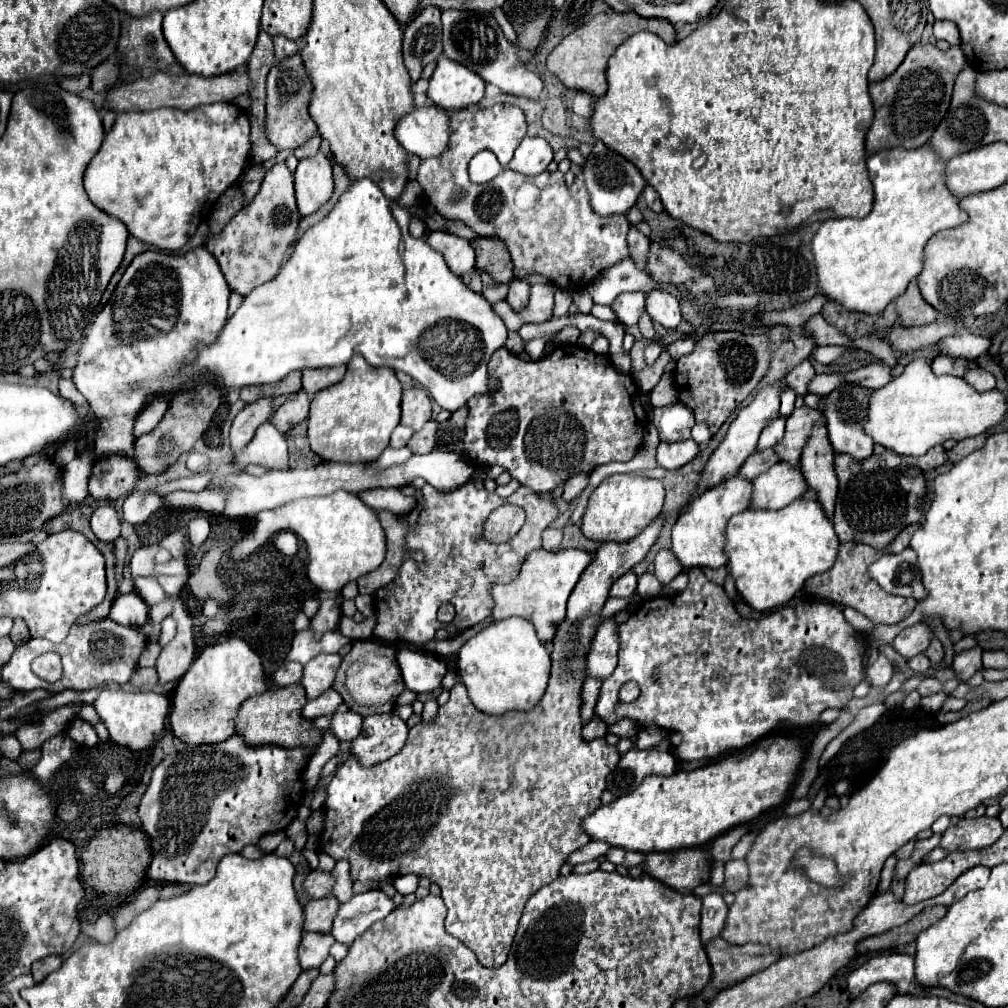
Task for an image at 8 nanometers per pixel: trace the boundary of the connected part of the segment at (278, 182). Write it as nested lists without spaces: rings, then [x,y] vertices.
[[[285,162],[275,164],[271,170],[267,170],[261,190],[253,202],[237,212],[237,216],[231,218],[219,236],[211,236],[207,240],[207,250],[217,258],[227,284],[241,296],[247,296],[253,288],[273,280],[289,254],[289,246],[295,240],[301,218],[295,204],[293,179],[294,175],[289,172]]]

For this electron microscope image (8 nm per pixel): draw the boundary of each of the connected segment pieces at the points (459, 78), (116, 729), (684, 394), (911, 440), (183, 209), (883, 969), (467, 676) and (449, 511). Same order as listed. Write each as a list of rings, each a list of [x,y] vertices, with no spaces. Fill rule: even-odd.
[[[441,56],[437,60],[437,68],[429,80],[427,96],[429,100],[443,108],[465,108],[477,104],[485,94],[485,82],[481,76],[465,68],[463,64]]]
[[[103,690],[101,696],[95,700],[95,710],[101,716],[101,722],[107,726],[111,740],[119,746],[131,750],[145,750],[159,742],[165,734],[165,718],[169,714],[169,698],[157,692],[109,692]]]
[[[707,332],[697,348],[677,360],[675,384],[679,390],[679,402],[689,406],[697,422],[709,426],[711,434],[717,434],[729,414],[757,388],[765,370],[769,368],[771,344],[765,336],[749,336],[741,332]]]
[[[913,358],[903,374],[895,380],[891,380],[891,384],[885,384],[883,388],[871,390],[871,398],[869,398],[869,412],[867,412],[867,424],[865,424],[865,434],[869,434],[873,438],[875,444],[881,444],[887,450],[893,450],[895,454],[901,456],[923,456],[929,448],[943,444],[945,440],[953,438],[953,440],[965,440],[977,434],[985,434],[987,430],[999,426],[1003,422],[1007,414],[1007,400],[1003,396],[1001,390],[993,388],[987,392],[977,392],[975,388],[971,388],[963,378],[955,378],[955,376],[935,376],[931,370],[931,364],[927,358]]]
[[[209,104],[181,112],[161,108],[151,112],[123,112],[85,172],[89,200],[109,216],[121,220],[141,242],[161,250],[179,250],[207,218],[217,198],[241,178],[249,156],[249,118],[233,104]]]
[[[877,954],[847,978],[851,996],[859,996],[867,986],[887,980],[897,986],[899,994],[913,994],[915,988],[915,958],[909,954]]]
[[[507,618],[465,642],[459,650],[457,668],[475,708],[487,714],[505,714],[509,710],[529,710],[541,700],[549,680],[551,658],[533,632],[533,624],[523,618]]]
[[[473,482],[451,492],[439,492],[427,484],[423,488],[423,496],[425,508],[421,510],[419,520],[409,526],[405,534],[405,548],[423,550],[425,568],[417,568],[415,560],[407,552],[395,580],[375,592],[377,624],[373,632],[385,642],[397,642],[399,638],[421,646],[433,640],[435,632],[441,628],[437,610],[445,602],[455,606],[455,620],[447,624],[447,632],[451,638],[459,636],[473,624],[483,622],[495,606],[491,598],[491,586],[499,582],[511,582],[519,574],[527,554],[541,548],[543,530],[559,514],[553,498],[543,498],[527,486],[521,486],[509,498],[501,498],[495,492],[487,492],[485,488],[477,490]],[[501,504],[520,506],[525,510],[527,520],[523,524],[523,530],[519,530],[519,534],[509,542],[485,544],[485,540],[479,538],[483,522]]]

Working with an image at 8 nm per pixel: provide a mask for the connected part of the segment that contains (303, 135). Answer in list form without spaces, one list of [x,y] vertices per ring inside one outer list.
[[[299,52],[279,60],[271,68],[267,76],[267,138],[279,152],[299,148],[317,132],[317,124],[311,120],[307,112],[311,92],[313,82],[309,78],[307,68],[303,66]]]

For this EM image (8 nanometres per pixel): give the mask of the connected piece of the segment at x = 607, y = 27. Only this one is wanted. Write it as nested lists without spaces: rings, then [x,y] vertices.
[[[605,12],[605,14],[597,14],[593,16],[587,24],[583,24],[581,28],[577,28],[577,32],[571,32],[547,58],[547,68],[549,72],[553,72],[567,88],[573,90],[583,90],[587,94],[593,96],[603,96],[607,92],[607,78],[605,78],[605,70],[607,70],[607,60],[609,56],[617,50],[617,46],[641,32],[641,30],[649,30],[655,32],[657,36],[661,36],[665,42],[675,42],[675,28],[669,20],[659,20],[659,18],[641,18],[635,12]]]

